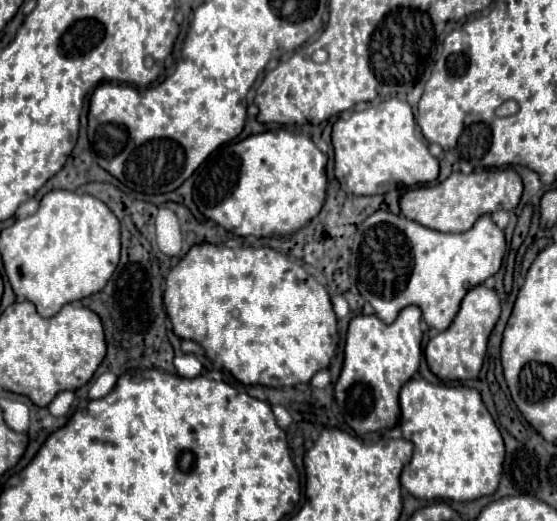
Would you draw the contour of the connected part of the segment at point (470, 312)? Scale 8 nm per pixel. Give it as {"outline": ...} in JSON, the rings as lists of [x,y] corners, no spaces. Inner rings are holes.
{"outline":[[[485,286],[471,288],[463,298],[459,314],[455,316],[453,324],[445,332],[433,336],[425,348],[425,358],[431,372],[437,378],[449,380],[449,382],[465,382],[465,380],[477,378],[483,366],[489,334],[495,322],[499,320],[499,314],[501,314],[501,304],[495,290],[489,290]]]}

